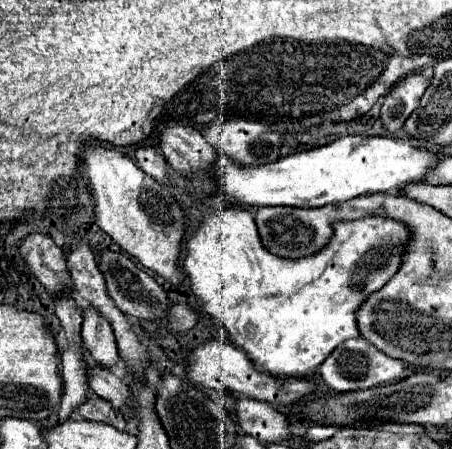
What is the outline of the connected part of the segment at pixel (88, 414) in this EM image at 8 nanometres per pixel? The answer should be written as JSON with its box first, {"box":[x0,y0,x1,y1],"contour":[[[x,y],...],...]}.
{"box":[78,396,126,430],"contour":[[[92,396],[88,398],[80,408],[78,408],[78,416],[86,418],[86,420],[94,420],[94,422],[104,422],[104,424],[110,424],[118,430],[126,430],[126,420],[122,418],[122,414],[118,414],[110,402],[98,398],[98,396]]]}

